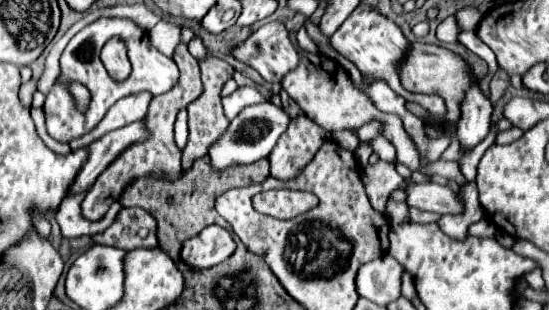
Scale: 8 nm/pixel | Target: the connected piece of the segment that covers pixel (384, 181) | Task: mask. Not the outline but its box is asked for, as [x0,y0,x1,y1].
[361,160,403,213]

